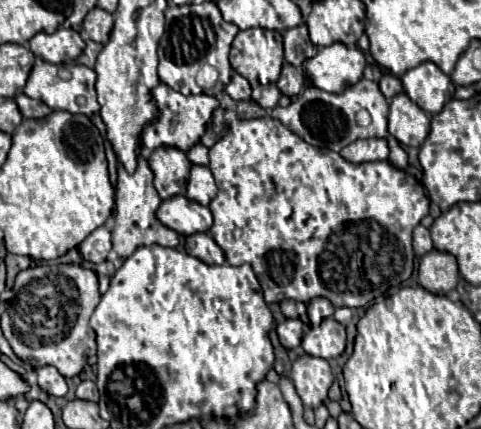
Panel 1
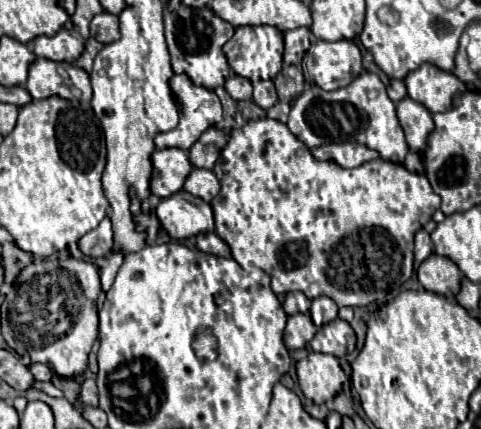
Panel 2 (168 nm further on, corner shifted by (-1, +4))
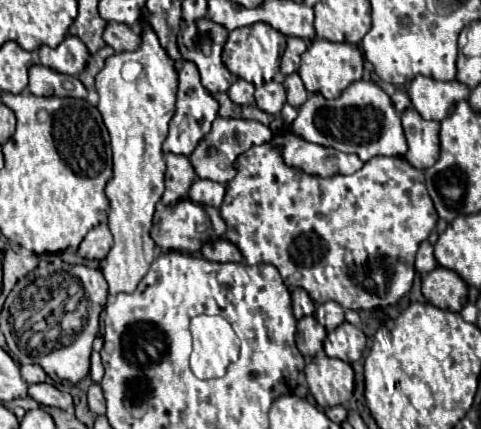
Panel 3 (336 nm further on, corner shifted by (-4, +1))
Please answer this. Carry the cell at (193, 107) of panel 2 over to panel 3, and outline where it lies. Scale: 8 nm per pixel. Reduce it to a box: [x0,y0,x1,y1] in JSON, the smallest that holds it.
[164,61,218,155]

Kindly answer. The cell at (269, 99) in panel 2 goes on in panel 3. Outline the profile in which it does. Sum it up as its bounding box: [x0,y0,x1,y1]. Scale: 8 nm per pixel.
[254,81,286,115]

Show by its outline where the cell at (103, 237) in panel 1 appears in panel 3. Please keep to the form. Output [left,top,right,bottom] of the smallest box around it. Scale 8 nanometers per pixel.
[80,223,112,259]

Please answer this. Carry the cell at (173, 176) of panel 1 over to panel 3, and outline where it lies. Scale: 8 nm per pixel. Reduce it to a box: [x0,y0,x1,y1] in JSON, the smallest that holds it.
[162,155,194,205]

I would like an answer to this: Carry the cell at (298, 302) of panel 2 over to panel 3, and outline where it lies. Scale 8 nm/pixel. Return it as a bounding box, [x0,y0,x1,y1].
[291,288,315,319]

